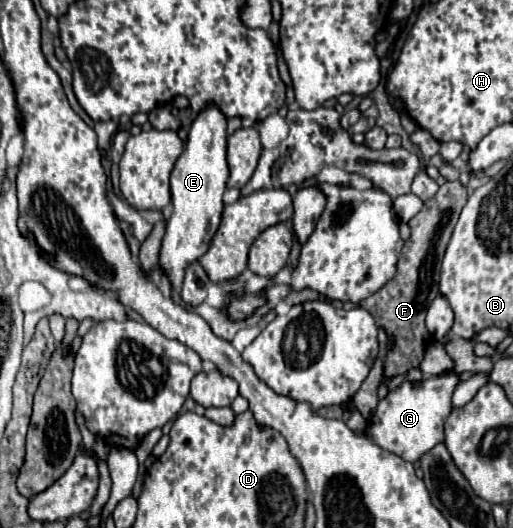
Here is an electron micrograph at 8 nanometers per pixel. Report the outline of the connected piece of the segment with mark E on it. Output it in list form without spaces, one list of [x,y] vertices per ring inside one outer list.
[[[209,103],[191,123],[185,149],[171,173],[173,215],[161,245],[159,265],[167,273],[173,287],[181,287],[185,267],[197,261],[207,249],[219,227],[223,213],[223,191],[229,177],[227,167],[227,119],[215,103]]]

